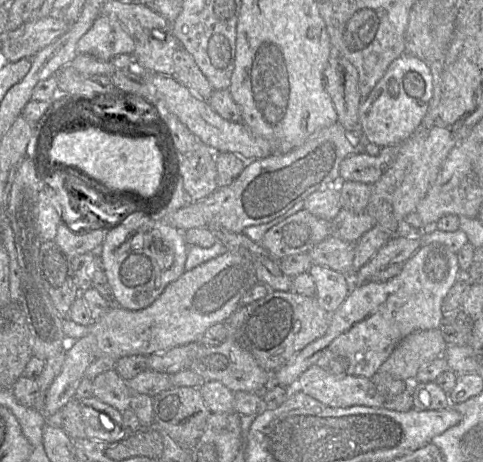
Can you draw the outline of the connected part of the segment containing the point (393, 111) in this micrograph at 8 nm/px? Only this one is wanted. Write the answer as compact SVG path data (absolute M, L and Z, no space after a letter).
M404 53L395 59L374 88L363 97L358 109L359 129L367 142L374 142L380 147L390 144L401 144L420 124L427 113L430 100L433 96L433 76L430 66L422 59Z

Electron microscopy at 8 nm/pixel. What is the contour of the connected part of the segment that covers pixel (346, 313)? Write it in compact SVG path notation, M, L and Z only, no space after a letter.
M440 243L421 246L406 262L401 272L384 282L365 281L352 285L343 303L329 317L329 327L320 338L305 346L288 364L271 373L278 385L294 388L298 377L314 365L324 351L331 351L346 362L347 375L372 378L399 342L407 335L420 330L437 329L444 316L443 302L454 285L460 271L457 254Z

